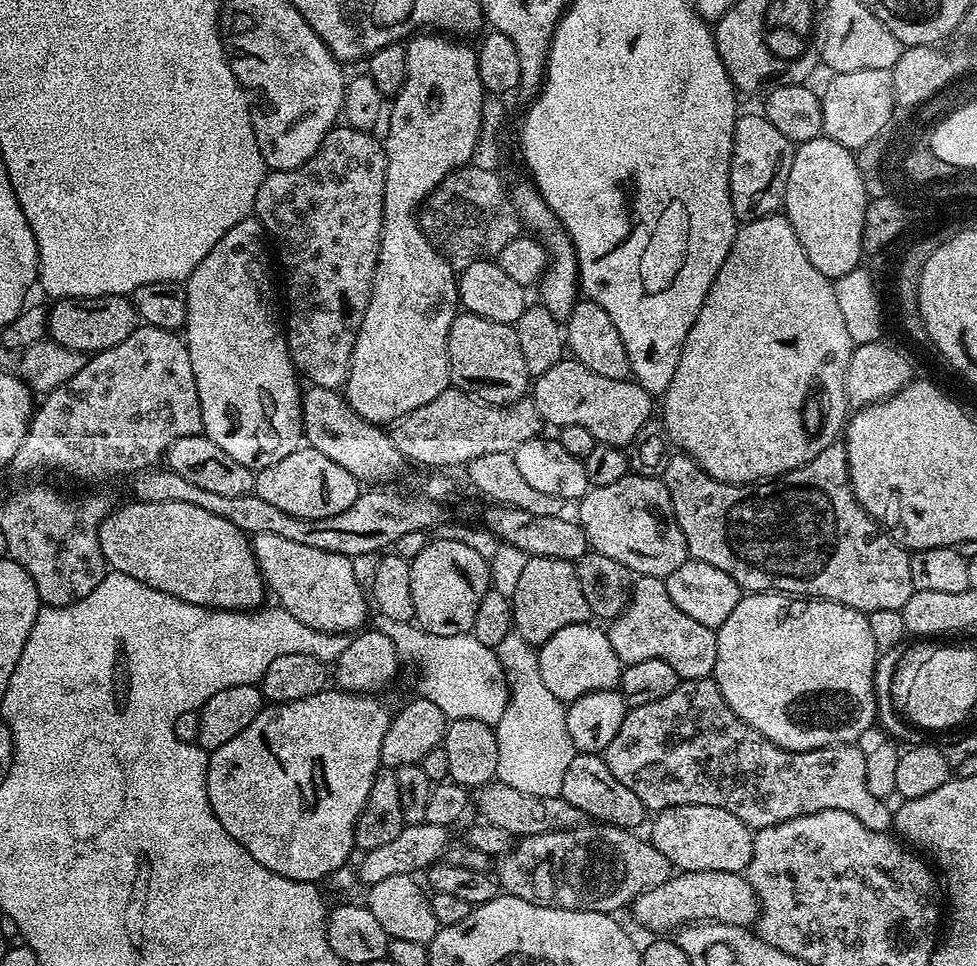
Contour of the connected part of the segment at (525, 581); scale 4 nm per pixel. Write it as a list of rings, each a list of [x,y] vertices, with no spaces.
[[[528,557],[510,599],[513,629],[534,646],[547,642],[554,634],[558,634],[558,630],[562,630],[562,626],[586,624],[593,619],[585,595],[582,594],[581,583],[578,582],[575,563],[562,558]]]

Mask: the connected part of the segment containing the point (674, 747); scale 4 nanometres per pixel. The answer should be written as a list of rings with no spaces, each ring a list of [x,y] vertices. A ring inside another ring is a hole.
[[[705,678],[681,680],[666,698],[628,708],[618,734],[610,738],[610,746],[604,748],[602,755],[606,766],[610,766],[610,774],[627,786],[652,814],[674,806],[718,806],[730,810],[734,818],[742,818],[744,824],[755,830],[822,810],[846,810],[866,830],[888,832],[894,824],[894,812],[881,797],[870,794],[866,786],[866,752],[860,747],[859,743],[835,744],[809,752],[787,752],[742,722],[730,710],[726,698],[722,698],[715,679]]]

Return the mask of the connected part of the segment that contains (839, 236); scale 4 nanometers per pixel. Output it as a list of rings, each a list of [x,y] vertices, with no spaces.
[[[822,134],[793,151],[782,212],[794,226],[794,234],[798,234],[802,250],[806,250],[806,258],[814,262],[823,276],[845,276],[861,267],[868,202],[853,149]]]

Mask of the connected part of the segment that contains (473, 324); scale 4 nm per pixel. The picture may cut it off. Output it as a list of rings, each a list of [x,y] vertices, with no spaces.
[[[457,313],[447,335],[447,352],[451,383],[483,403],[511,404],[529,389],[526,362],[523,361],[518,334],[511,324],[490,322],[472,313]]]

